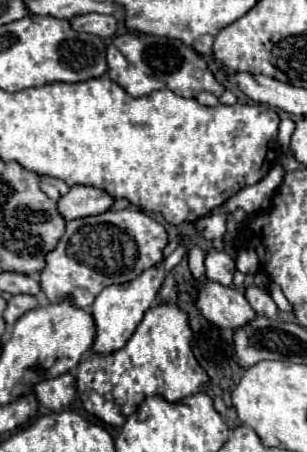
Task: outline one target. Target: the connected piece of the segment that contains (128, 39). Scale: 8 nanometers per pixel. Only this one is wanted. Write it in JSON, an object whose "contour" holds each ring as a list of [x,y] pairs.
{"contour":[[[124,34],[116,36],[106,52],[108,58],[108,76],[130,96],[146,96],[154,90],[170,88],[174,94],[182,98],[196,98],[200,92],[212,92],[214,96],[222,96],[226,90],[216,76],[210,72],[208,62],[190,46],[180,40],[152,34]]]}

